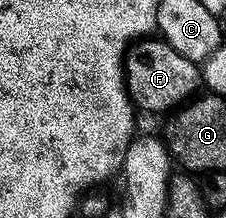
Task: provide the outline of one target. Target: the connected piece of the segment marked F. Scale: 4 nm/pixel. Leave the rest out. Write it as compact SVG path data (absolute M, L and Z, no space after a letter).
M164 39L136 41L125 54L123 75L131 100L147 113L166 114L190 101L201 89L200 66L175 51Z

